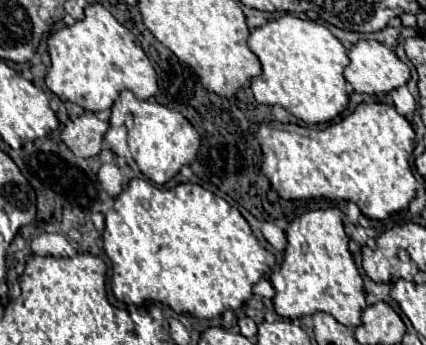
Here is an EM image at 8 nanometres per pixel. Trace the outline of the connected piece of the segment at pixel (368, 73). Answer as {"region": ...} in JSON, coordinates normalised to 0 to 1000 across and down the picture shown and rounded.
{"region":[[[843,116],[819,145],[810,232],[833,267],[880,278],[955,243],[960,197],[904,128],[885,116]]]}

